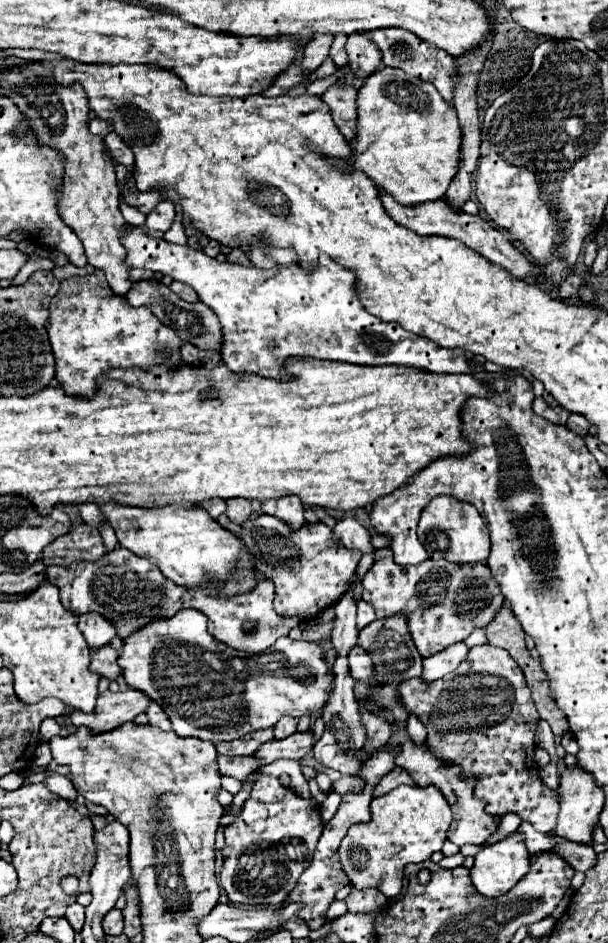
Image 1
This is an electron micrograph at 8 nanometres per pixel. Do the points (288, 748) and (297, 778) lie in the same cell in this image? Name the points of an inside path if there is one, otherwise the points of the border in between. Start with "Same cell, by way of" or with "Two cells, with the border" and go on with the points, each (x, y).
Two cells, with the border (262, 765), (271, 764), (272, 762), (275, 762), (279, 759), (292, 759), (295, 761), (299, 761)

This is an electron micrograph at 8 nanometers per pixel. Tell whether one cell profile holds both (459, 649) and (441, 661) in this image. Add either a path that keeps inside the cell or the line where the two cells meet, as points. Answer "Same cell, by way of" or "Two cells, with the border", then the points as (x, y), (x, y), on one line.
Same cell, by way of (448, 656)

